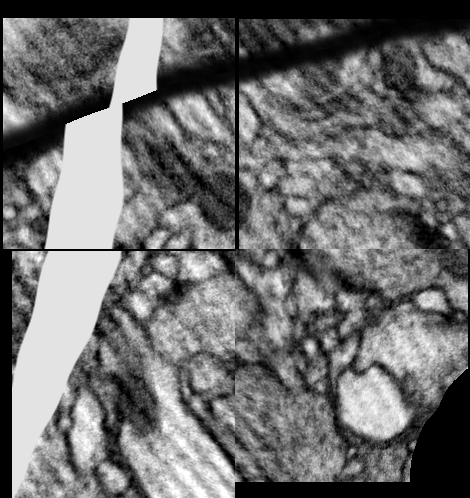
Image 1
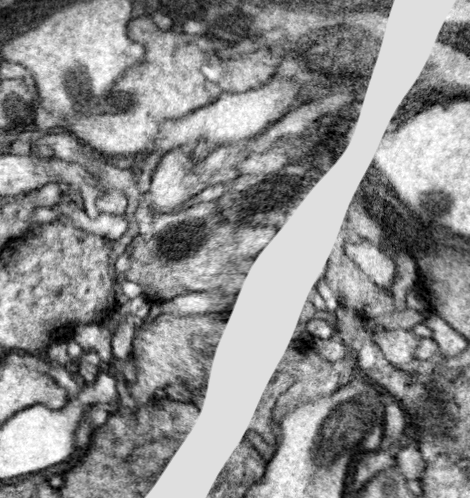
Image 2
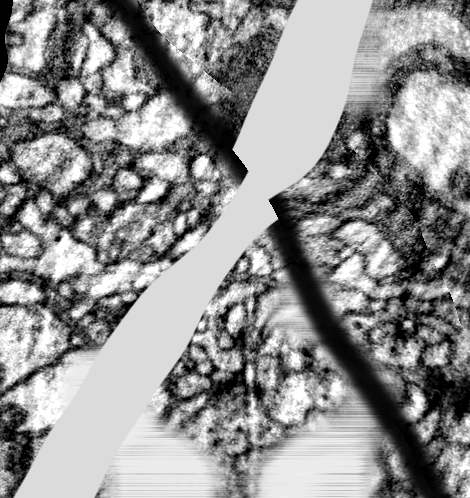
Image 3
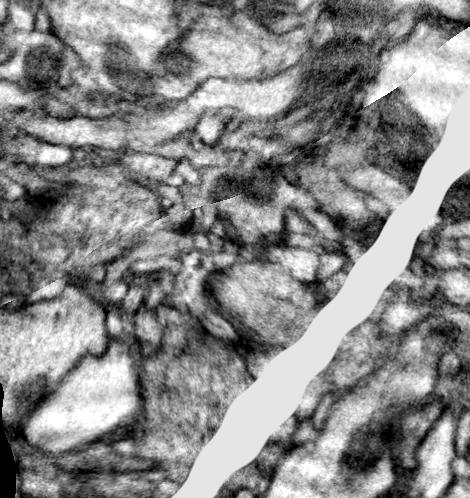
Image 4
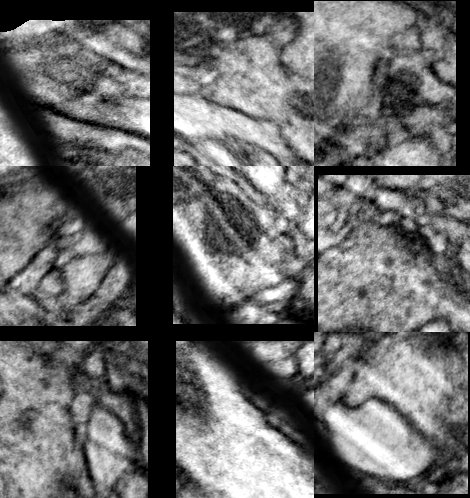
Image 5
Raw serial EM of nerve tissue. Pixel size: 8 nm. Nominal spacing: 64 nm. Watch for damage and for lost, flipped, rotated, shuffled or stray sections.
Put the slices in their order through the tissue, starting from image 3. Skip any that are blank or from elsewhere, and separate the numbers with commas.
3, 4, 1, 5, 2

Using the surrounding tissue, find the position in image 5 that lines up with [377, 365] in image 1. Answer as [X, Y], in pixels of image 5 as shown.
[375, 400]

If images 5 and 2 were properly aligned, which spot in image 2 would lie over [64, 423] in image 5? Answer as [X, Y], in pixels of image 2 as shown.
[433, 478]

